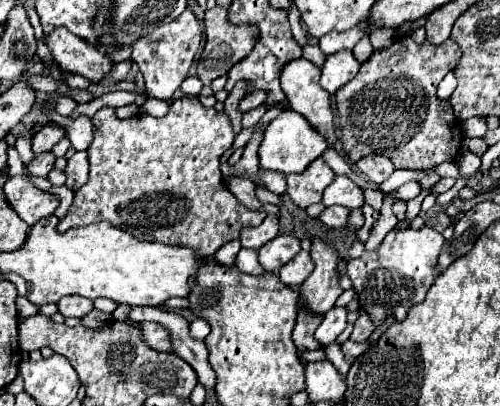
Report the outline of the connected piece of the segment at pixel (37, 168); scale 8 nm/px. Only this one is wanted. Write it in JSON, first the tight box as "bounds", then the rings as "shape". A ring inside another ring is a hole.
{"bounds":[26,153,54,177],"shape":[[[38,153],[32,157],[32,163],[26,165],[26,171],[28,175],[32,177],[46,177],[50,173],[50,169],[54,167],[54,153]]]}

